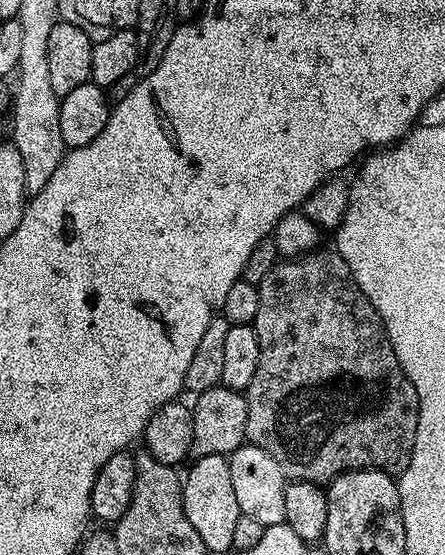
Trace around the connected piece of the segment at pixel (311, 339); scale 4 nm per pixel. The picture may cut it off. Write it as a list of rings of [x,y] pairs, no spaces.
[[[313,251],[302,257],[281,260],[272,268],[270,275],[262,279],[258,287],[258,315],[254,328],[258,335],[260,358],[258,371],[254,371],[254,379],[250,379],[250,387],[246,390],[248,398],[248,414],[246,415],[246,438],[251,444],[262,447],[280,465],[285,478],[293,481],[309,481],[315,485],[327,486],[340,473],[348,473],[352,469],[377,469],[389,475],[399,475],[406,471],[410,463],[410,455],[414,451],[414,435],[418,431],[418,395],[410,379],[402,371],[398,359],[394,355],[394,347],[384,330],[378,311],[374,311],[374,303],[366,299],[366,295],[358,287],[350,267],[346,267],[346,259],[335,251],[320,253]]]

